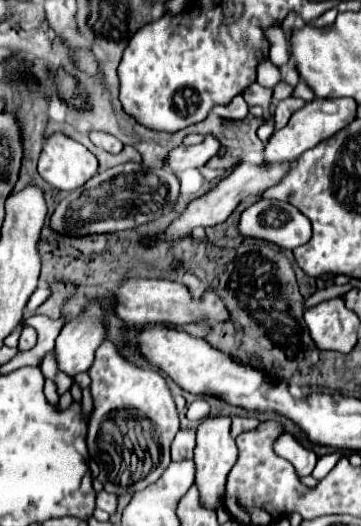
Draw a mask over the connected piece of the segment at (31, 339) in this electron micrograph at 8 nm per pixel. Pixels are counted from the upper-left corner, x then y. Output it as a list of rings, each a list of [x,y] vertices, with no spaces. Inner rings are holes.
[[[25,326],[23,332],[21,332],[21,338],[19,338],[19,346],[17,348],[21,352],[25,352],[25,350],[31,350],[35,344],[37,344],[37,332],[35,332],[35,328]]]

